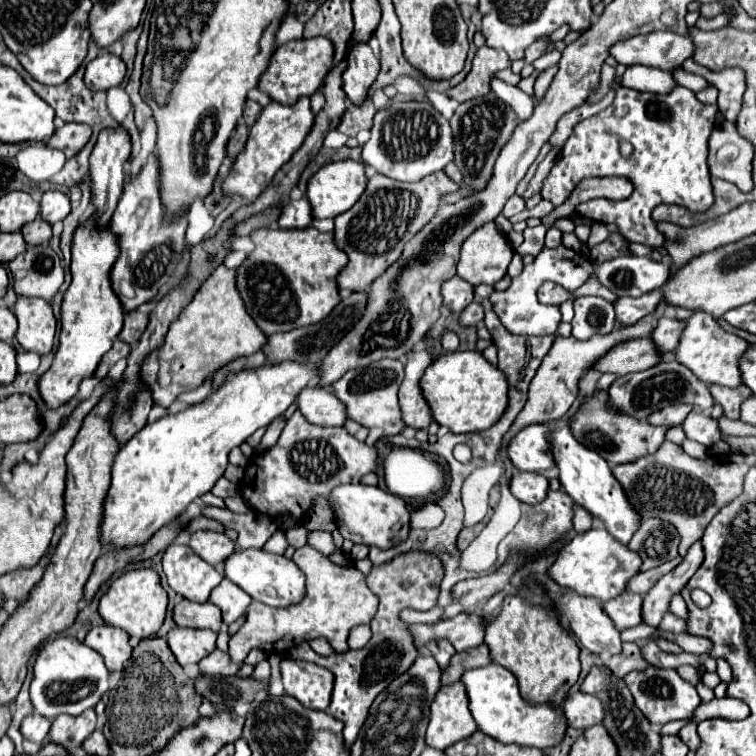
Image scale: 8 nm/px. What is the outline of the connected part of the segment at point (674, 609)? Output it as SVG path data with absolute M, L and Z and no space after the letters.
M674 595L672 601L670 601L670 613L674 613L676 617L688 621L688 607L684 603L684 599L680 595Z

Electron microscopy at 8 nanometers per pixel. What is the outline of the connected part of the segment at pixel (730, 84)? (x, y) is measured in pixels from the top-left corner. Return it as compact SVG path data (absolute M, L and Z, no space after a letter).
M688 57L682 67L688 73L696 73L700 77L704 77L706 81L714 83L718 87L719 96L717 98L717 105L719 112L728 119L728 121L736 121L740 109L742 109L742 95L746 89L744 83L744 73L740 69L724 69L724 71L710 71L706 67L696 65L696 61L692 57Z

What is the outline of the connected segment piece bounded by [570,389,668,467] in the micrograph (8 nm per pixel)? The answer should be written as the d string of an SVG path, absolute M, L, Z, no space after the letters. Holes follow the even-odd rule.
M594 391L592 395L588 395L578 411L572 415L570 419L570 429L572 435L588 449L600 453L600 457L604 457L608 463L612 463L612 467L616 463L628 463L628 461L636 461L638 457L644 457L648 453L654 453L660 443L664 441L664 435L668 431L666 425L652 425L648 421L640 421L634 417L628 417L626 413L612 413L612 409L608 409L608 391ZM630 441L630 447L622 447L624 443Z

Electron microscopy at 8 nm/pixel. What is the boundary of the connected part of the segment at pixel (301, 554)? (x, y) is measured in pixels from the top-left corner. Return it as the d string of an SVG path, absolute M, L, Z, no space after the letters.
M312 547L296 549L292 561L304 571L306 575L306 597L300 605L292 605L286 609L272 609L264 603L252 601L248 607L248 615L244 625L230 637L228 655L236 665L242 665L250 649L262 649L264 653L286 653L292 645L302 641L312 641L324 637L334 653L348 651L348 633L356 625L370 623L378 609L378 599L364 583L364 573L360 573L354 565L338 567L328 557L320 555Z

